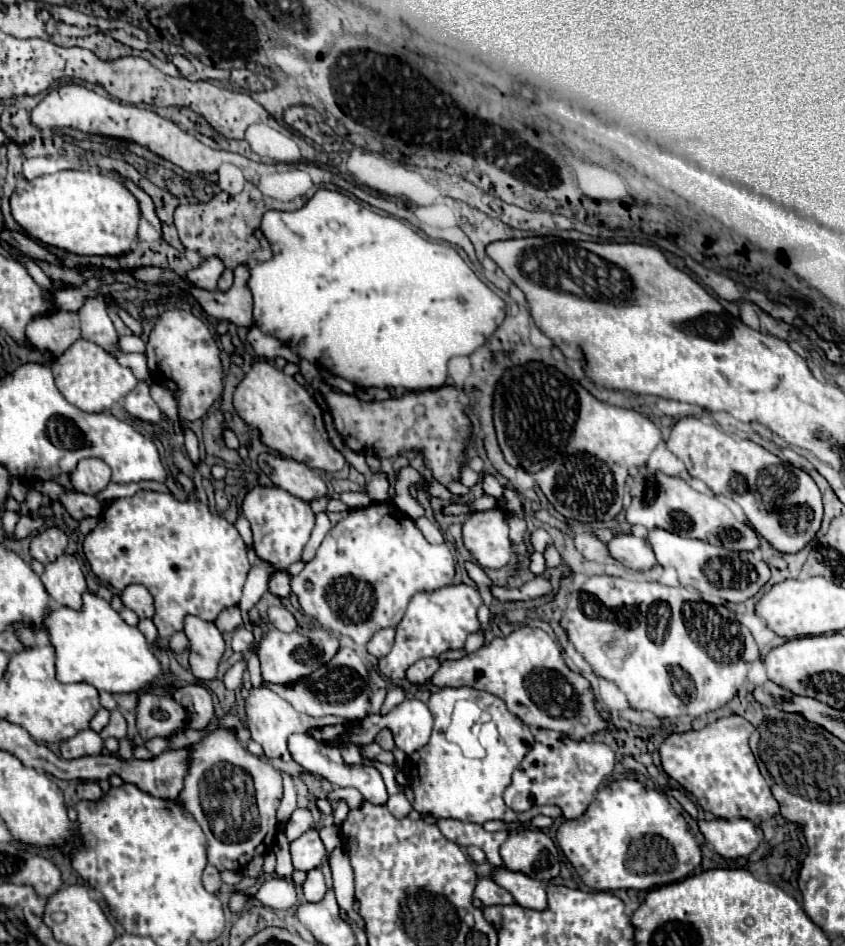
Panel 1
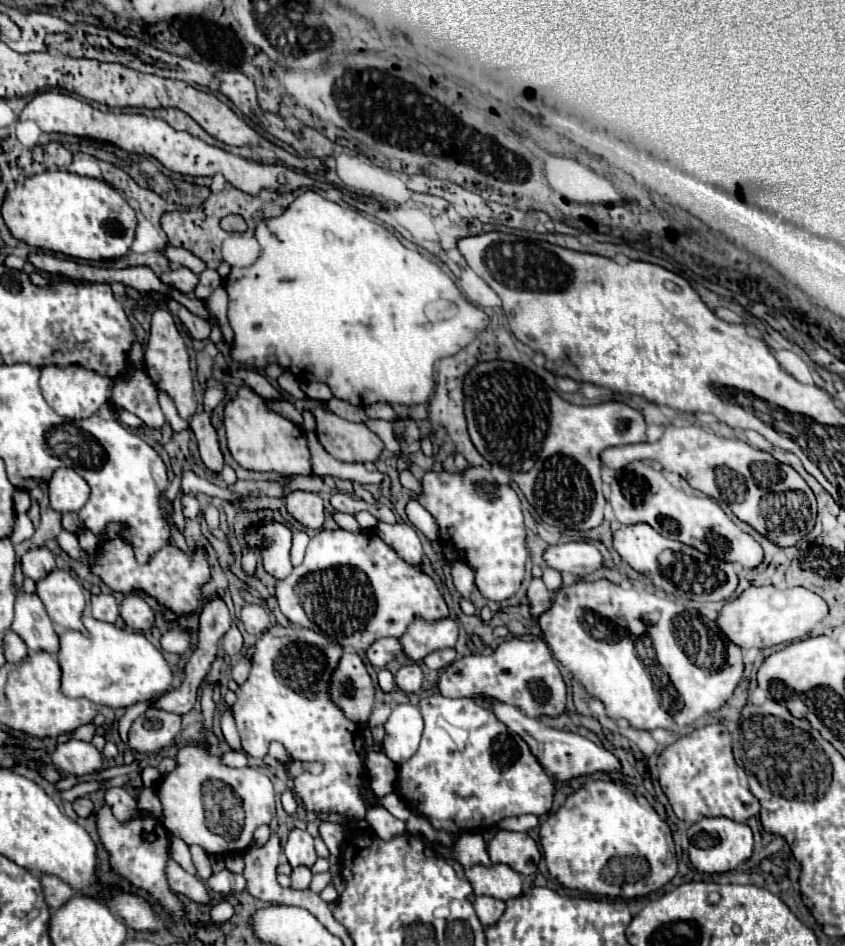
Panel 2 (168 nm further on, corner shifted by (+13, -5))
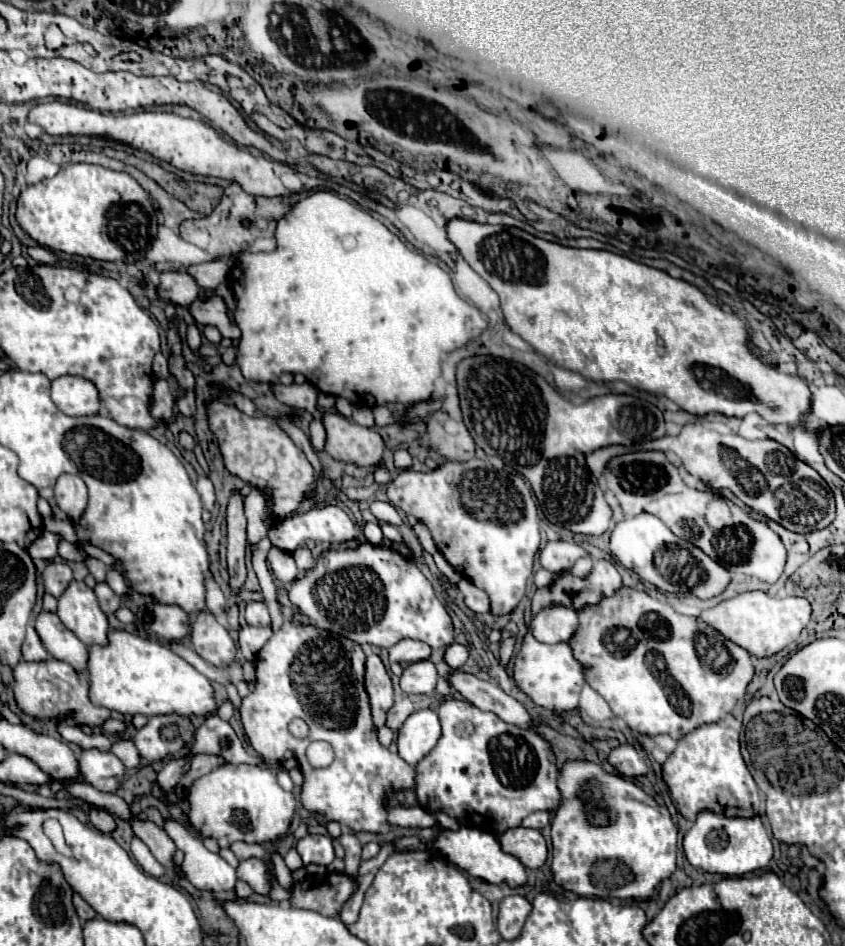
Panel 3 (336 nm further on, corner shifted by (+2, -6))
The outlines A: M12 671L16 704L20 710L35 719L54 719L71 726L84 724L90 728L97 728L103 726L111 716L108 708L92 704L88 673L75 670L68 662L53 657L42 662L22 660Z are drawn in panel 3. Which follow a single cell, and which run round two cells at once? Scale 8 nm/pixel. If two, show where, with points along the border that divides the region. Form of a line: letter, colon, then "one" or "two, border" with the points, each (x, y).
A: one

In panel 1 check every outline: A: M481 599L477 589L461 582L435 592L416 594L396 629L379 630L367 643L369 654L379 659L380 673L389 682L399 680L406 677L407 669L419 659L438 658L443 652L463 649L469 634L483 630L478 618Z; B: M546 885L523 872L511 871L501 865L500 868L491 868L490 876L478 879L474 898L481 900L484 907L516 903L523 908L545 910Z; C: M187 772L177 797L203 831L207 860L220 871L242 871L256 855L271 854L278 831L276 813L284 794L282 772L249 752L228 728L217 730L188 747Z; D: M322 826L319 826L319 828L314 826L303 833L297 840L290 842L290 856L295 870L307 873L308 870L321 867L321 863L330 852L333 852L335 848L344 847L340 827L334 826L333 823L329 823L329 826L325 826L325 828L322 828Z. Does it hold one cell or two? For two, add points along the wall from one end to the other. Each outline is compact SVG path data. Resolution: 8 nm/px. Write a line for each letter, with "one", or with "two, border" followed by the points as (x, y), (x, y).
A: two, border (396, 629), (393, 645), (379, 659)
B: two, border (490, 876), (510, 894), (515, 902)
C: one
D: two, border (318, 828), (320, 840), (329, 853)

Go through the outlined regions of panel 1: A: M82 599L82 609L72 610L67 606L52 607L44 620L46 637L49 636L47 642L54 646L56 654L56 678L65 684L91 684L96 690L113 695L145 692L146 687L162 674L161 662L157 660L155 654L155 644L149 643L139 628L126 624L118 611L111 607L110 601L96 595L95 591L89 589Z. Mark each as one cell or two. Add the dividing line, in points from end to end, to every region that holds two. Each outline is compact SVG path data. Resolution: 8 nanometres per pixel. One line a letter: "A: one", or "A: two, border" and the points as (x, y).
A: one

